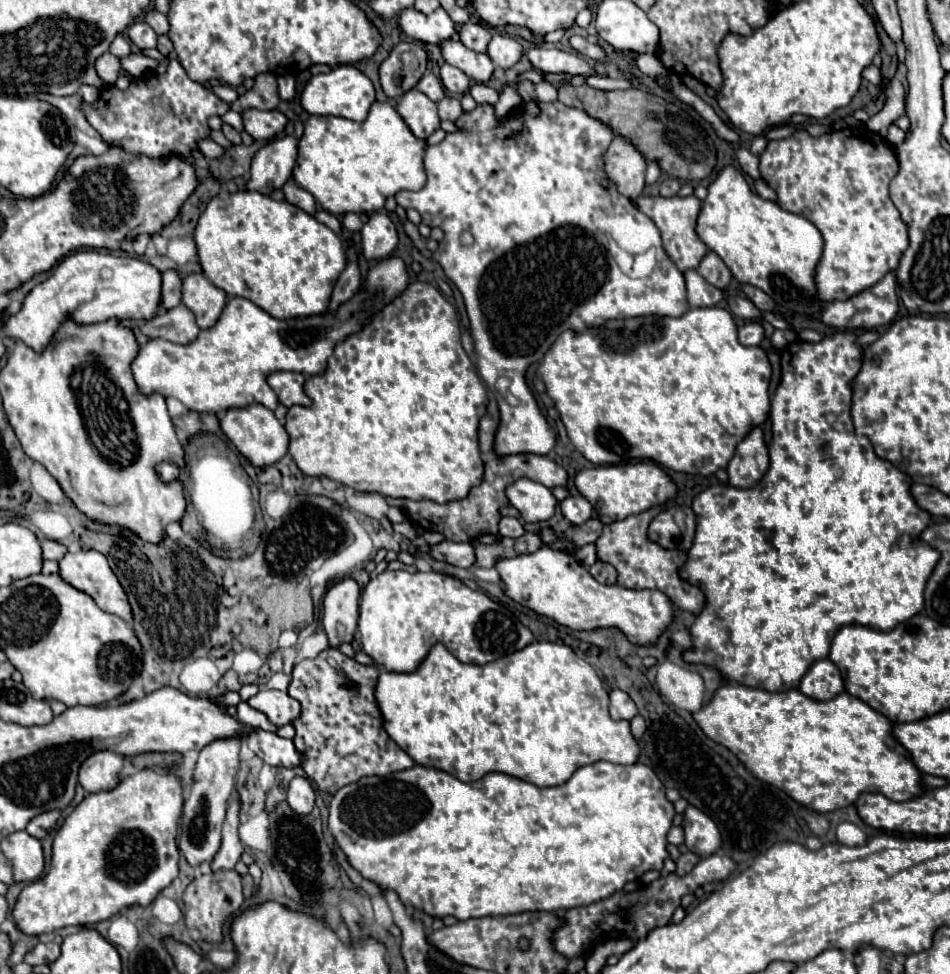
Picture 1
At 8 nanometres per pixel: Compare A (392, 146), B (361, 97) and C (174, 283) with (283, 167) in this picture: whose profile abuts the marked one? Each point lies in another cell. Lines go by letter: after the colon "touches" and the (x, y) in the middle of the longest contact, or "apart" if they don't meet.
A: touches (296, 157)
B: apart
C: apart

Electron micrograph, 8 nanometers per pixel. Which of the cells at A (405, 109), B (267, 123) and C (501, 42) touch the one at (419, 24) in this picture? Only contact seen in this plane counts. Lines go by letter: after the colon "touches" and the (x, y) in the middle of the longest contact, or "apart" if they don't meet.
A: apart
B: apart
C: apart

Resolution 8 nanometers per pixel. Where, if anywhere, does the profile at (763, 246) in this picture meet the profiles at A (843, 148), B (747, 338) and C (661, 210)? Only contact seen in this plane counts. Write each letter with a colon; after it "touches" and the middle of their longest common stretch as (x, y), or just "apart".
A: touches (822, 245)
B: apart
C: touches (695, 228)

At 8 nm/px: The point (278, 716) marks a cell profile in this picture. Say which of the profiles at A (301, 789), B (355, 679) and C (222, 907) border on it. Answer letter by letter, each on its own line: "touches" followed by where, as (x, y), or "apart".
A: apart
B: touches (299, 705)
C: apart

